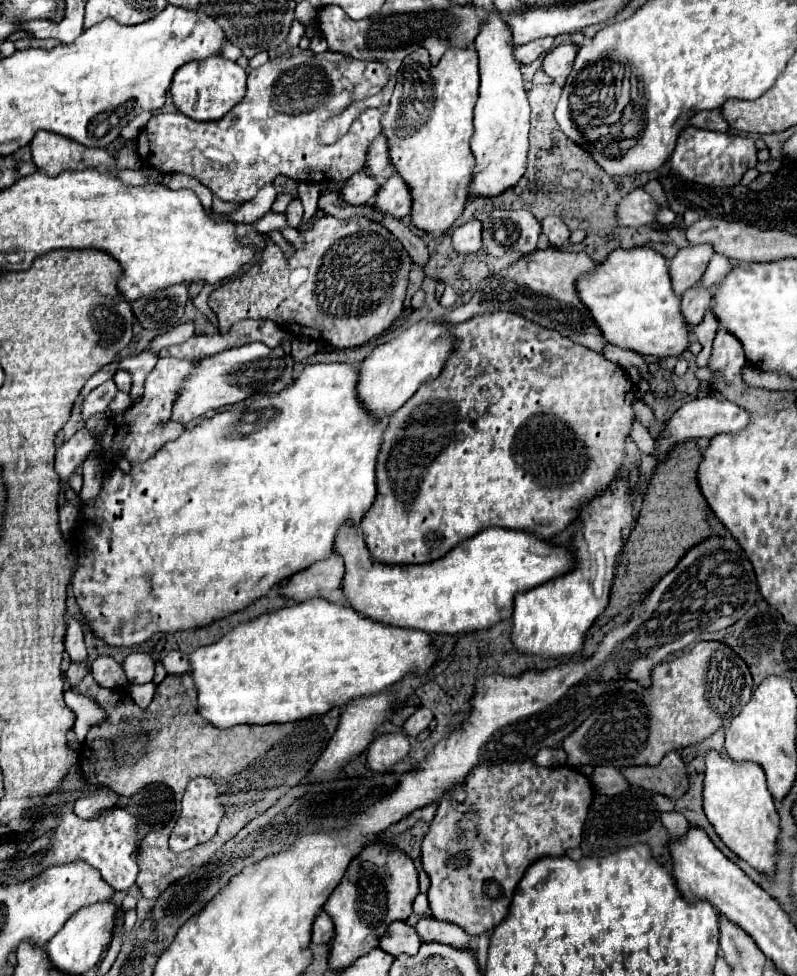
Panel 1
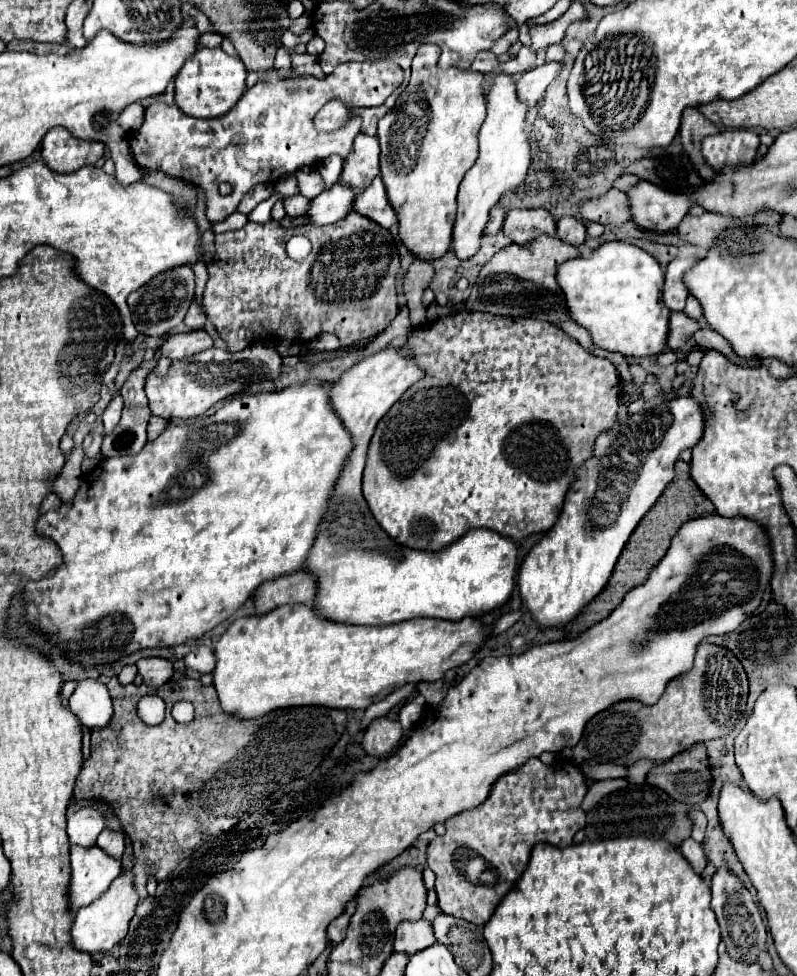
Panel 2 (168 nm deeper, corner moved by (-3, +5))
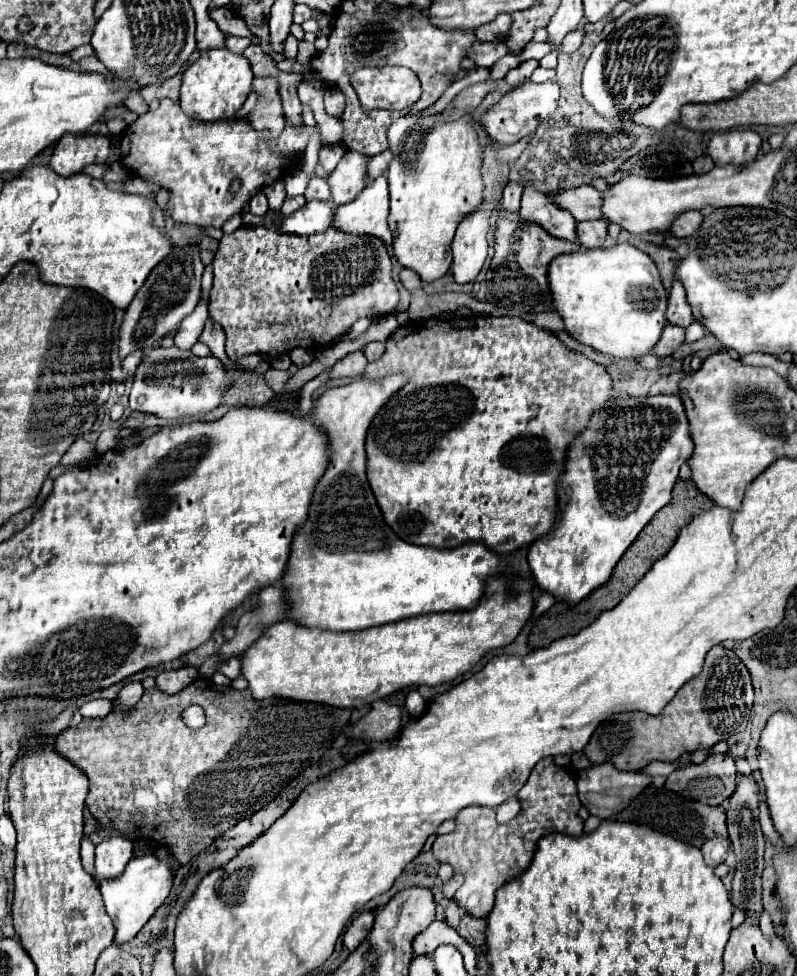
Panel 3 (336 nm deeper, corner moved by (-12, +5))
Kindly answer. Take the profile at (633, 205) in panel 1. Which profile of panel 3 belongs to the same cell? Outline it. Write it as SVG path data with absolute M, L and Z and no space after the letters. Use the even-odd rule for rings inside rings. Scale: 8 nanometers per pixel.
M589 185L581 187L569 187L569 189L559 189L553 195L547 195L547 199L569 211L577 221L587 221L587 219L601 219L601 195L597 189Z

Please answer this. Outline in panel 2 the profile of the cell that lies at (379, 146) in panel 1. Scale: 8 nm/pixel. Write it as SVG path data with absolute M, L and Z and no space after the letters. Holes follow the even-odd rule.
M360 135L360 145L352 147L352 155L348 155L348 163L344 163L340 181L352 183L356 191L366 189L372 179L380 175L380 145L378 137Z

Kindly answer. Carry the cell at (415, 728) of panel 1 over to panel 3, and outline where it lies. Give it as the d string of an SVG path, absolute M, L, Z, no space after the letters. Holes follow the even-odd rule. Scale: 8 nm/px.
M411 691L407 695L407 709L409 709L409 713L411 715L421 715L423 707L425 707L425 699L417 691Z

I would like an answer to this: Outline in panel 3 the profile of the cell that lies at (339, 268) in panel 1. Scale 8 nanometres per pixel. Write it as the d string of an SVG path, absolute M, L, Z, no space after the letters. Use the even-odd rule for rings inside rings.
M243 225L239 231L223 235L213 267L215 279L209 297L209 317L223 327L227 335L227 355L233 361L253 353L275 357L295 347L313 349L327 345L345 335L357 319L369 317L371 309L383 317L389 315L399 301L399 291L391 277L389 251L379 239L369 235L355 237L327 229L319 235L297 237L267 227Z

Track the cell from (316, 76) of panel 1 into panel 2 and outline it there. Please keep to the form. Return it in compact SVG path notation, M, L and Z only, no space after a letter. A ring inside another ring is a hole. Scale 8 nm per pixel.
M346 61L340 63L330 75L324 79L316 79L312 75L296 75L294 71L290 73L288 79L282 79L278 71L272 67L268 69L254 87L246 89L236 107L232 107L226 115L216 117L216 119L196 119L186 113L182 113L176 105L166 105L166 103L154 103L146 109L146 117L142 127L136 133L128 135L130 151L136 159L136 163L142 169L160 169L166 175L184 179L194 183L196 187L202 187L206 191L206 215L212 223L224 221L228 215L232 215L240 203L240 199L256 185L260 183L276 183L282 179L286 173L296 173L302 167L318 167L324 159L330 155L340 155L342 159L348 157L352 151L354 137L362 133L362 119L350 119L342 129L334 131L332 135L318 133L314 129L312 117L330 101L330 99L340 99L346 105L352 107L375 107L382 105L388 96L392 94L402 83L404 73L400 65L390 63L390 61L374 61L374 63L356 63L356 61ZM228 183L232 187L230 195L220 195L218 185Z

